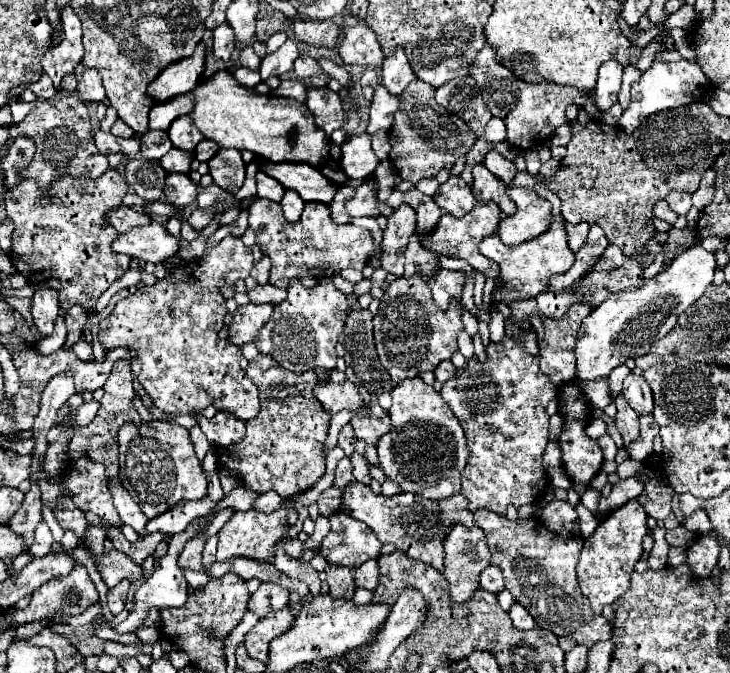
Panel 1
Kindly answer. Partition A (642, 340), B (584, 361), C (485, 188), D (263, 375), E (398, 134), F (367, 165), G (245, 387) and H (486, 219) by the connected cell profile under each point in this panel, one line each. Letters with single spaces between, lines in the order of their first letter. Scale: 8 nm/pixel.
A B
C
D
E
F
G
H

